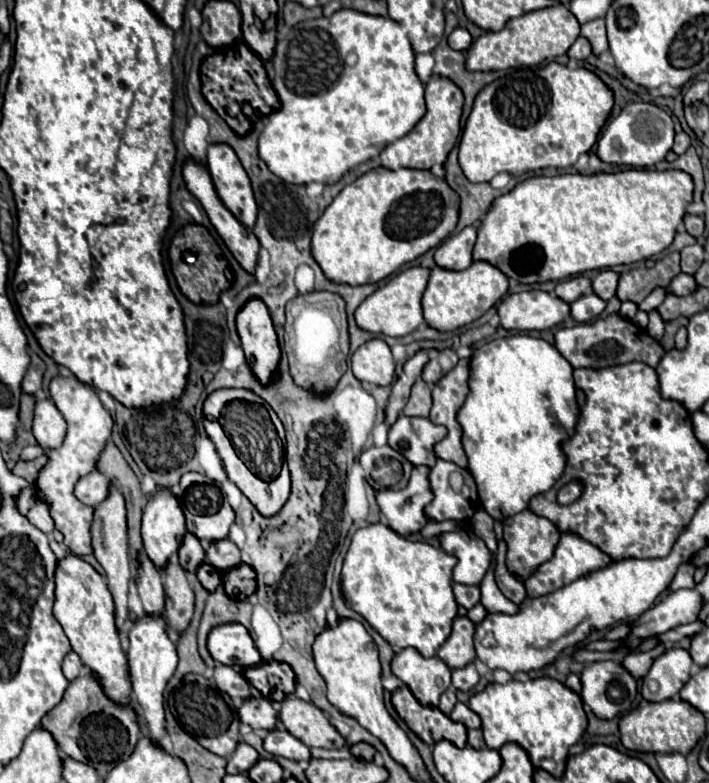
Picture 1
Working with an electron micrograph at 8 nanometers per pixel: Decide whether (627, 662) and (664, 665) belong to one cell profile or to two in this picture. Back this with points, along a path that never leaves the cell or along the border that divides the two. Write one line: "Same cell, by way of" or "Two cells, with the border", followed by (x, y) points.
Two cells, with the border (640, 682), (646, 676), (654, 659), (659, 657), (666, 650), (666, 647)

